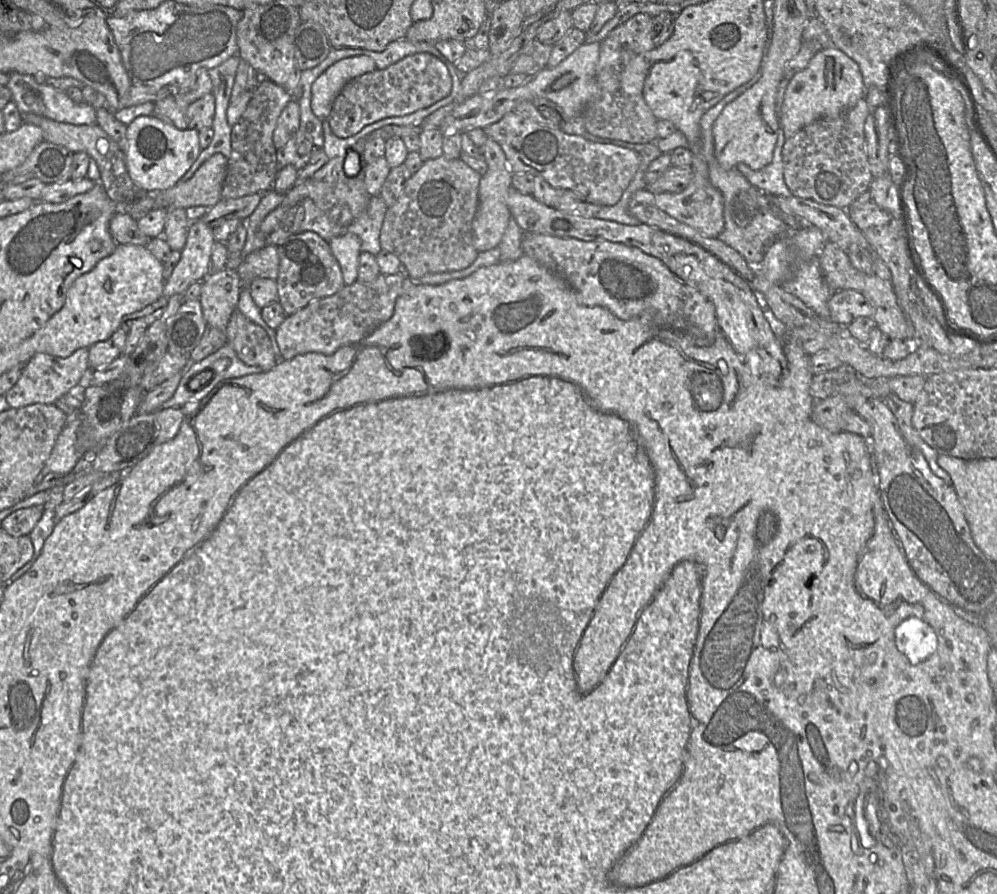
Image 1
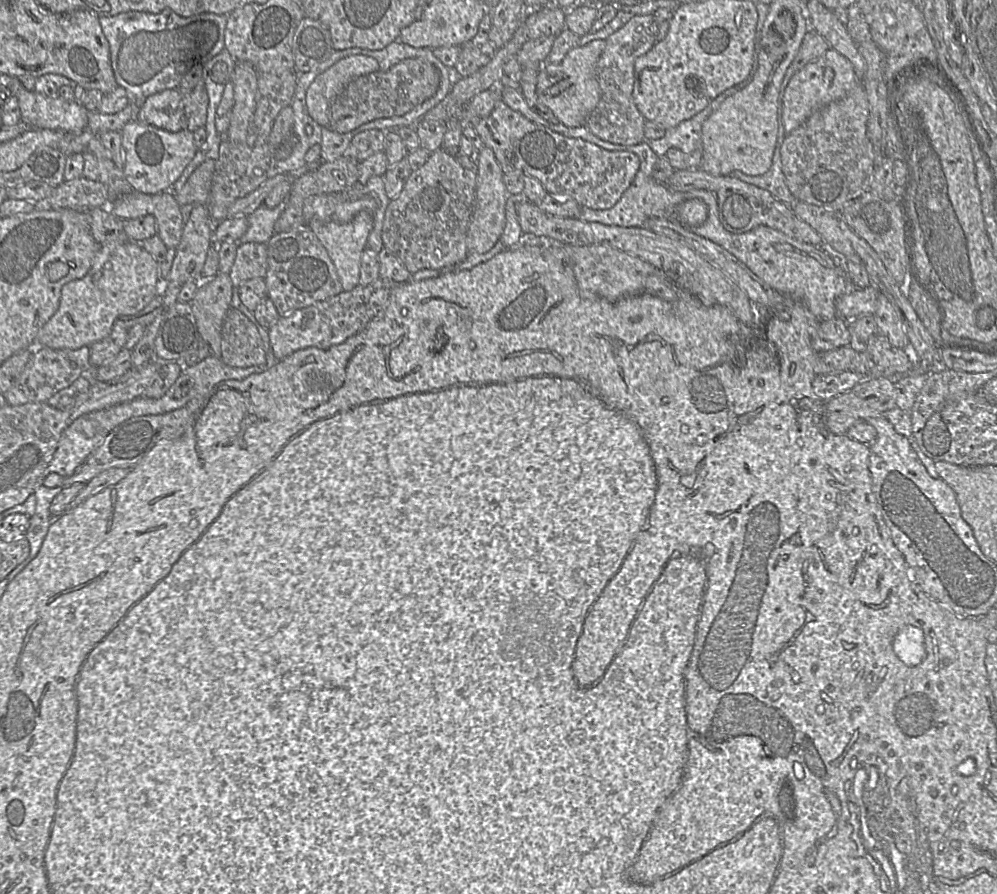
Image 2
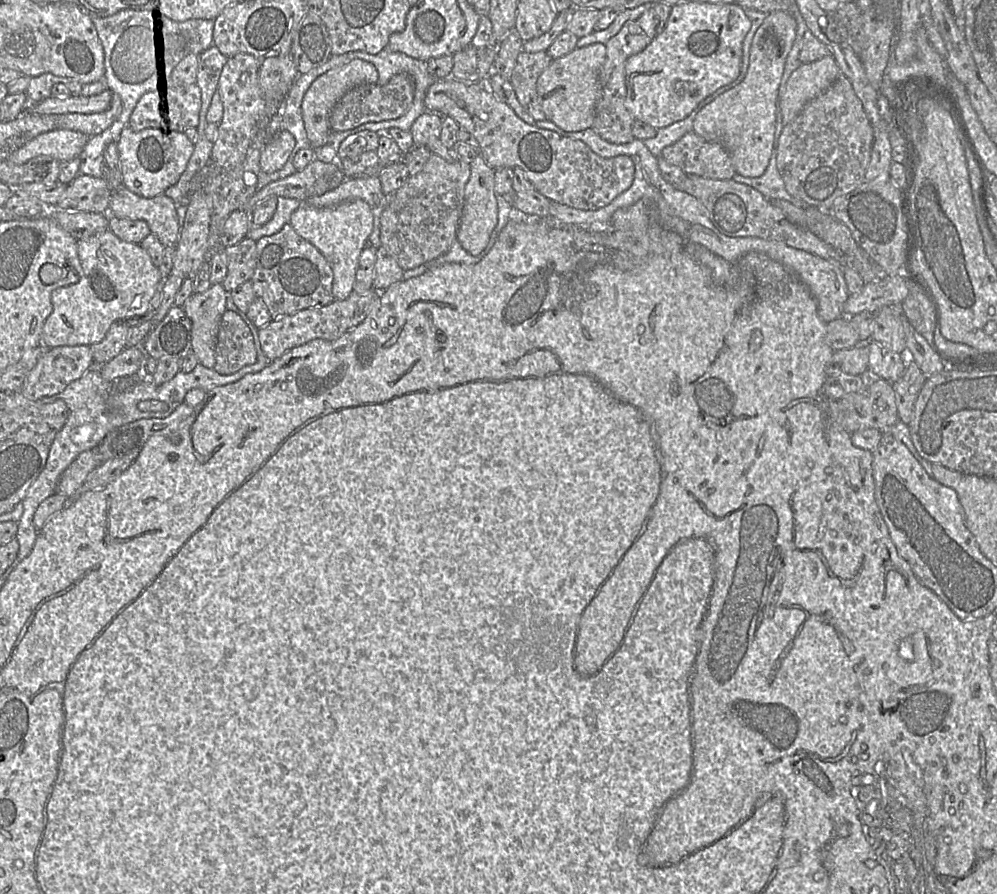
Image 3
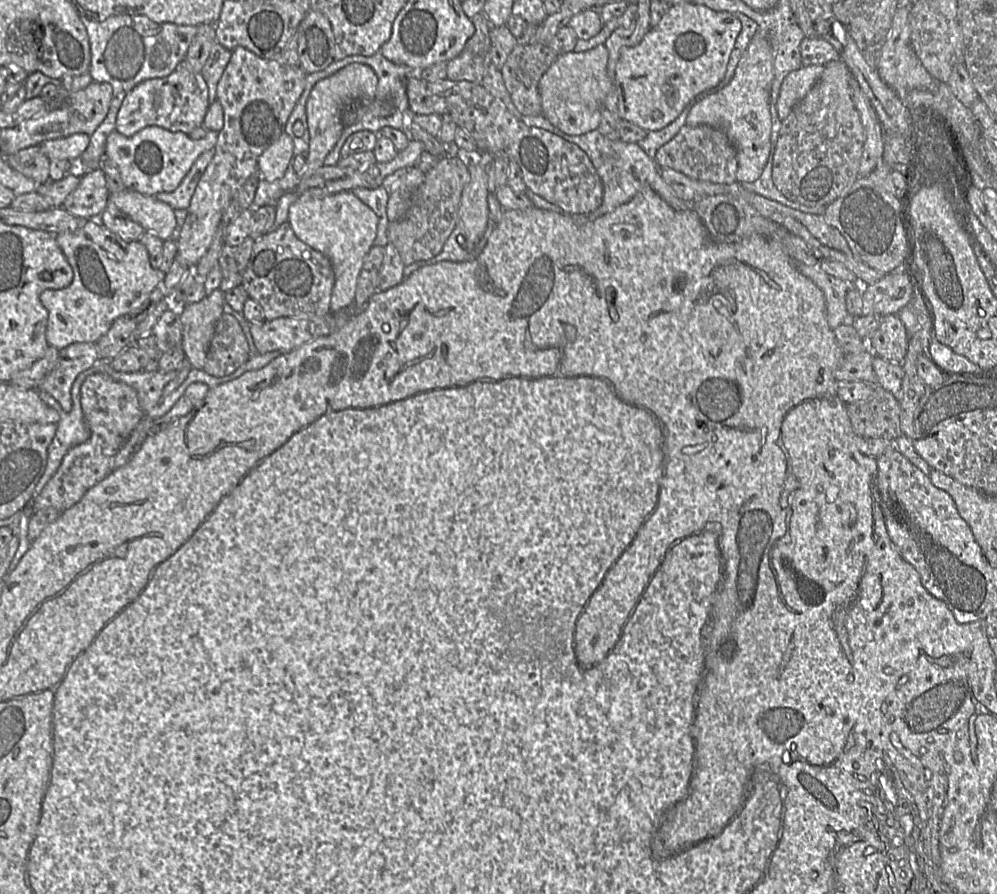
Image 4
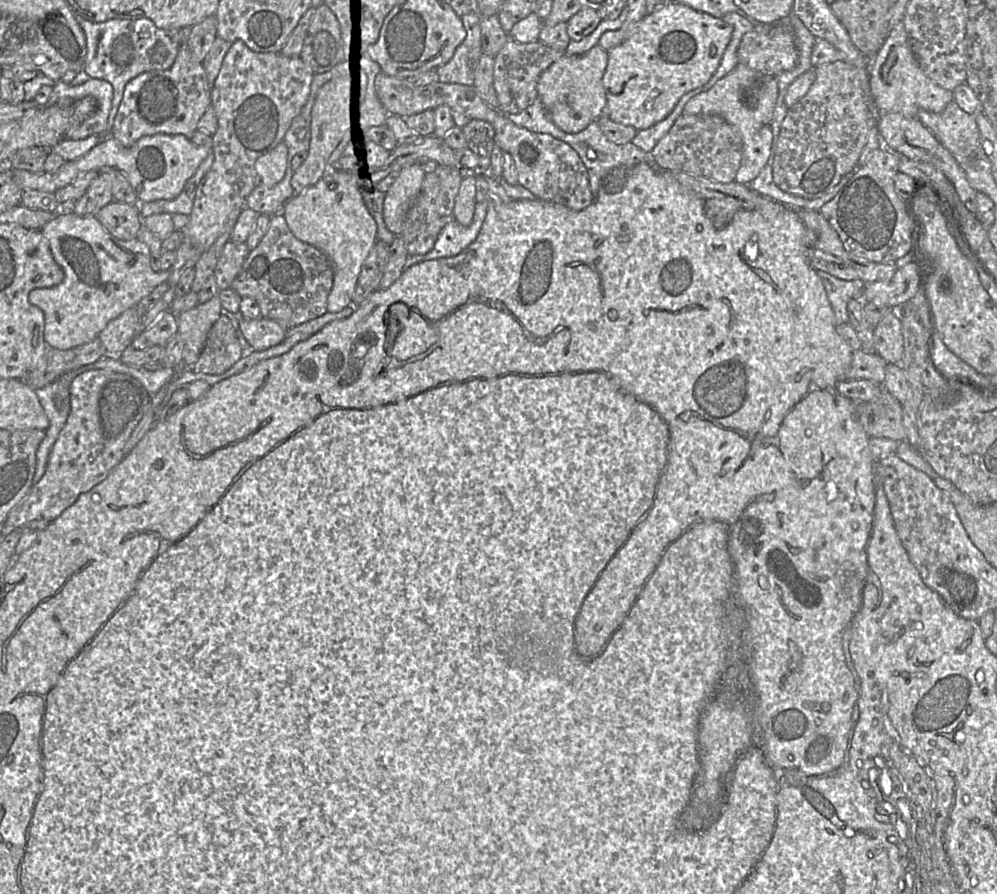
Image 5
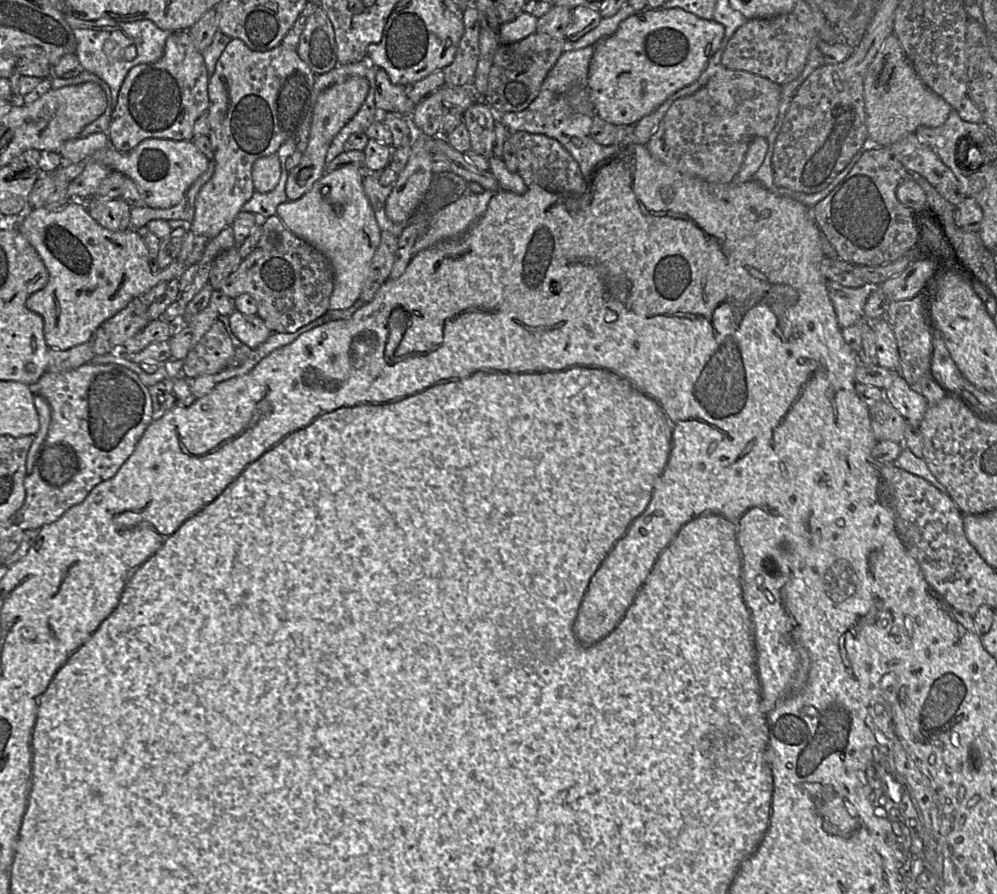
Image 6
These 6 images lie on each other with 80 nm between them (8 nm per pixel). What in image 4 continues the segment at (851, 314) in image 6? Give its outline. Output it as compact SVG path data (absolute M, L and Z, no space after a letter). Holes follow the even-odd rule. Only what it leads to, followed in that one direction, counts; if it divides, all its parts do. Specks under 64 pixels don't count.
M802 262L795 263L797 269L824 294L826 303L827 321L833 330L850 320L846 308L846 294L854 282L846 282L826 273L819 266L810 266Z

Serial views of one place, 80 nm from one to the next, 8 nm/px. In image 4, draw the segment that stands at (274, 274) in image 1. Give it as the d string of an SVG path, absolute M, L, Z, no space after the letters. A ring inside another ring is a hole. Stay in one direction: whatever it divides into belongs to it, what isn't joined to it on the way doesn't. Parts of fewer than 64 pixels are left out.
M249 236L238 246L223 246L218 264L222 272L219 288L224 293L241 285L255 242Z

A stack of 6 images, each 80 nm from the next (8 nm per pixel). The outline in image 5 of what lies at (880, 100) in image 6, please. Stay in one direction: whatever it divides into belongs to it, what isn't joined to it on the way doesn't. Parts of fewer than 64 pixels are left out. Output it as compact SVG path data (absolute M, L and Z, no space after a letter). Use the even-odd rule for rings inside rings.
M899 21L888 33L878 52L870 58L869 86L873 102L882 113L899 113L915 117L920 110L942 112L954 99L946 90L928 78L921 70L910 49L903 21Z

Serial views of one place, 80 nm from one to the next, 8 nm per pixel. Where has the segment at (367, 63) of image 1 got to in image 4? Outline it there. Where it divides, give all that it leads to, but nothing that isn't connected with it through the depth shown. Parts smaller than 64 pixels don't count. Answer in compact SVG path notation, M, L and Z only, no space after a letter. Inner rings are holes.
M352 63L314 85L306 104L310 138L308 159L303 169L297 173L300 179L309 178L324 165L326 156L334 148L345 128L342 122L345 108L356 101L374 99L377 83L378 77L371 67L361 63Z

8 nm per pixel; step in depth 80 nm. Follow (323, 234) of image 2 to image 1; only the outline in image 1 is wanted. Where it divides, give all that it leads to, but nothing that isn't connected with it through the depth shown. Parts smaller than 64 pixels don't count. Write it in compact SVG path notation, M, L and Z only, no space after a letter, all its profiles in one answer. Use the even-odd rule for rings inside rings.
M352 233L335 237L329 241L332 254L338 261L344 284L351 285L358 278L361 240Z

